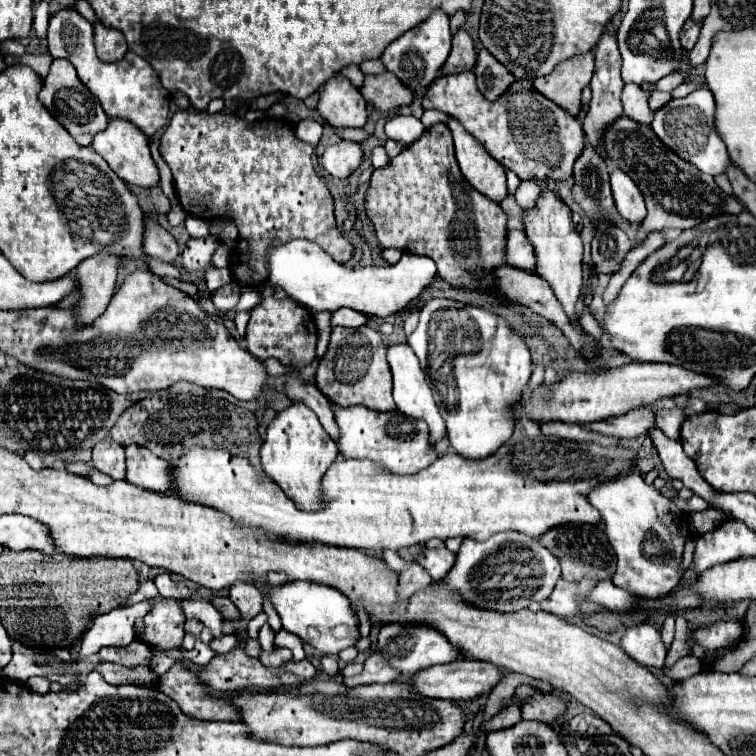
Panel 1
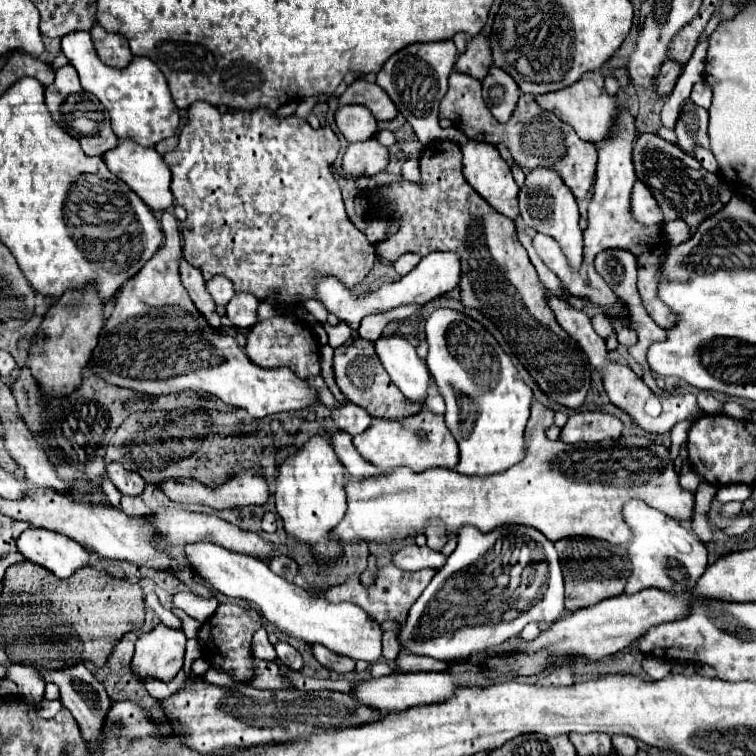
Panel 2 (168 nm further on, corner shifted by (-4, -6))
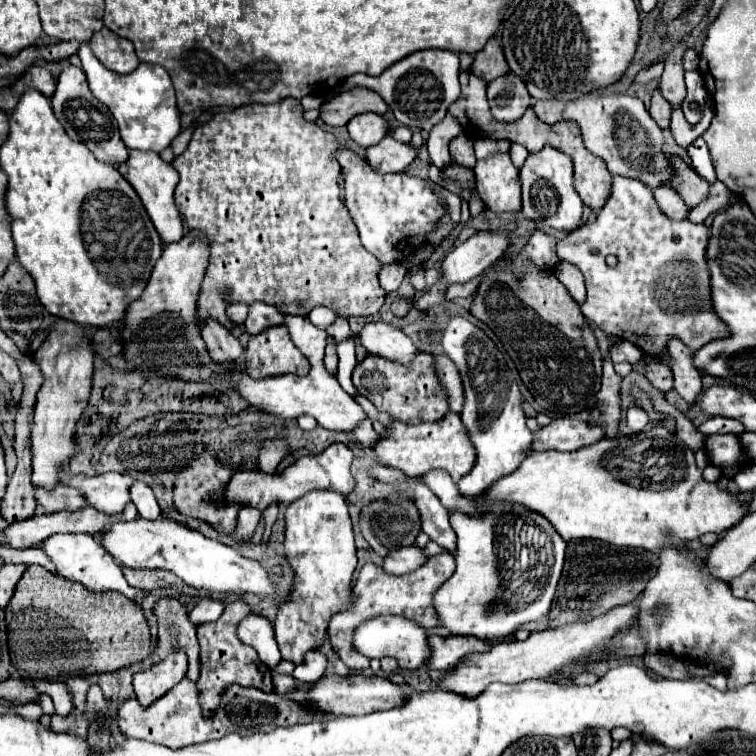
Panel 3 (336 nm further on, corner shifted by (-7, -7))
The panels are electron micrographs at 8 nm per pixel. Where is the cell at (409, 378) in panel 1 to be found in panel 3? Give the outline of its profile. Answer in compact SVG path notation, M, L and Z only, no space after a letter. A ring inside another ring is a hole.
M371 322L359 332L359 344L367 350L367 354L381 356L393 362L413 362L417 348L411 338L401 330L385 322Z

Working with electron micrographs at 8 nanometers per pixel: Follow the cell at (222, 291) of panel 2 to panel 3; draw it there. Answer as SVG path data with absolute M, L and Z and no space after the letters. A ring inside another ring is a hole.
M233 304L233 306L229 306L229 310L227 310L227 316L231 318L231 322L235 322L235 324L243 324L245 322L245 318L247 318L247 306L237 306L237 304Z

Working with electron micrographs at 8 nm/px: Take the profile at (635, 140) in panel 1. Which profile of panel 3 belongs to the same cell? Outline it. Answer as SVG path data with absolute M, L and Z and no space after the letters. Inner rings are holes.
M671 158L671 162L673 162L673 168L675 168L675 176L673 176L673 182L669 182L669 186L679 190L679 194L685 198L685 204L689 204L689 208L695 208L707 196L709 182L703 180L683 160Z

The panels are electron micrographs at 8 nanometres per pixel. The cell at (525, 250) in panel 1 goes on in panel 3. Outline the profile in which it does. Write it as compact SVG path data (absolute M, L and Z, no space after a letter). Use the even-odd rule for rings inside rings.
M613 176L611 196L603 210L599 210L597 222L581 224L567 238L559 240L557 254L559 260L575 264L585 276L587 300L581 304L581 312L589 322L615 340L633 342L647 356L661 356L671 338L679 338L691 350L699 350L713 340L729 336L727 324L713 310L711 276L705 254L709 236L711 234L705 224L693 224L691 220L675 222L667 218L657 206L653 190L643 182ZM607 256L617 256L615 268L607 266Z

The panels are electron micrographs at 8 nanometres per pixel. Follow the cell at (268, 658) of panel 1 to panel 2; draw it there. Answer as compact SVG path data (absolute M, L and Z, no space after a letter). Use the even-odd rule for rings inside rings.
M258 629L254 633L254 639L252 639L252 651L258 659L264 659L264 661L274 661L276 655L274 655L274 647L272 643L268 641L268 635L266 635L266 629Z

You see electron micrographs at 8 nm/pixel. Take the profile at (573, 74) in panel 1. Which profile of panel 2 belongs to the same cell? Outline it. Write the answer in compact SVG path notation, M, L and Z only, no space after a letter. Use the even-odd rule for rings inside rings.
M588 71L584 73L576 83L570 87L564 87L554 93L544 93L536 95L536 103L546 109L556 113L562 121L574 127L578 137L596 143L606 137L606 129L610 129L610 117L614 117L614 97L608 97L604 91L604 77L600 71Z

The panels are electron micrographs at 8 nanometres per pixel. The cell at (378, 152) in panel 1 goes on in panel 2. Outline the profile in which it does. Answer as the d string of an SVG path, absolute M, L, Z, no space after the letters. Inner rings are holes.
M407 159L402 166L402 176L404 179L420 183L420 169L417 159Z

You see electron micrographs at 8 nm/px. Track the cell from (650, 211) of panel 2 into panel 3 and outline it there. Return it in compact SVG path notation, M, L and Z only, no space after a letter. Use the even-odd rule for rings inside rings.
M663 186L663 188L657 188L653 190L655 196L657 196L657 204L661 206L661 210L665 210L665 214L669 218L675 218L675 220L685 220L691 212L691 208L683 202L681 194L669 186Z

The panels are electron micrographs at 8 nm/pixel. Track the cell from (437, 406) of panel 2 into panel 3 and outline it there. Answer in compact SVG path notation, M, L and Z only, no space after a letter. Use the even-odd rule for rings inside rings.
M437 356L435 360L437 360L437 364L435 364L437 376L441 378L441 384L445 386L447 396L449 396L449 406L453 412L461 414L465 396L463 396L463 382L461 382L459 370L447 356Z

